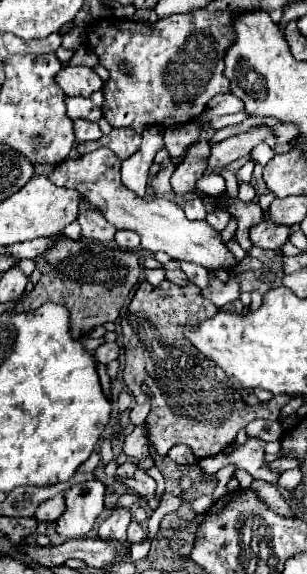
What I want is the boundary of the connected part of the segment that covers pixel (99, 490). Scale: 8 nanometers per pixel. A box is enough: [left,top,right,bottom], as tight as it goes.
[56,480,106,538]

